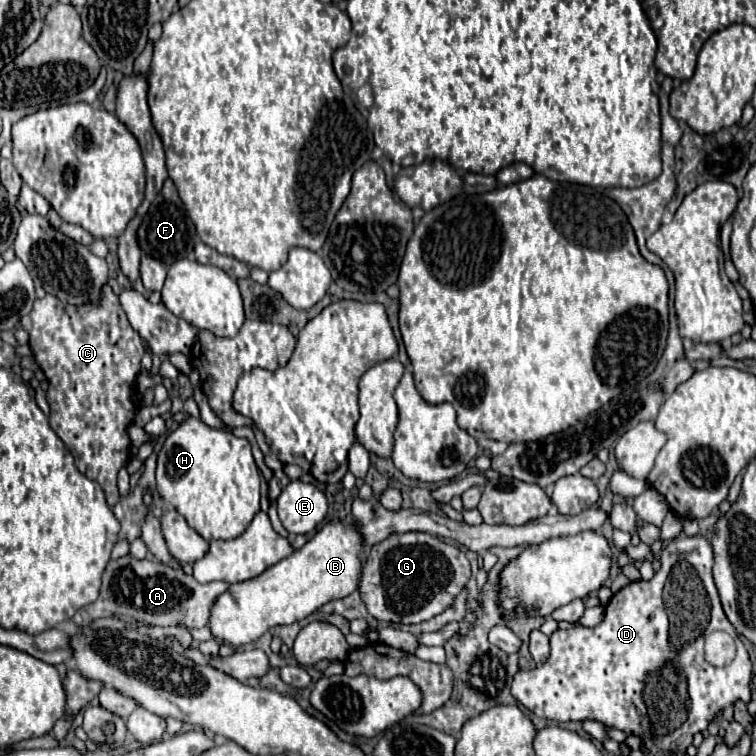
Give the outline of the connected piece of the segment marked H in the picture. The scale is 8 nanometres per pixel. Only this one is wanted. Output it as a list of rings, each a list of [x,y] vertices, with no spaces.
[[[187,417],[175,431],[171,431],[157,455],[157,493],[207,541],[235,539],[247,529],[253,515],[259,511],[259,483],[261,477],[251,453],[251,443],[233,433],[213,429],[199,417]]]

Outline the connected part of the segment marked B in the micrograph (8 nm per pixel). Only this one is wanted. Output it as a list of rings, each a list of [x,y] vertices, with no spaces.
[[[329,521],[317,535],[293,555],[267,567],[261,575],[231,585],[209,613],[211,635],[227,641],[235,647],[257,641],[267,629],[275,625],[291,625],[305,619],[331,599],[351,595],[361,577],[363,563],[359,553],[363,551],[363,539],[355,525],[343,525],[343,521]]]

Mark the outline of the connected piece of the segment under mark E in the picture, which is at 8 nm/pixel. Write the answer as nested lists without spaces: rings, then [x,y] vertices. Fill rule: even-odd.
[[[291,481],[277,499],[279,519],[289,535],[313,531],[327,515],[327,497],[311,483]]]

